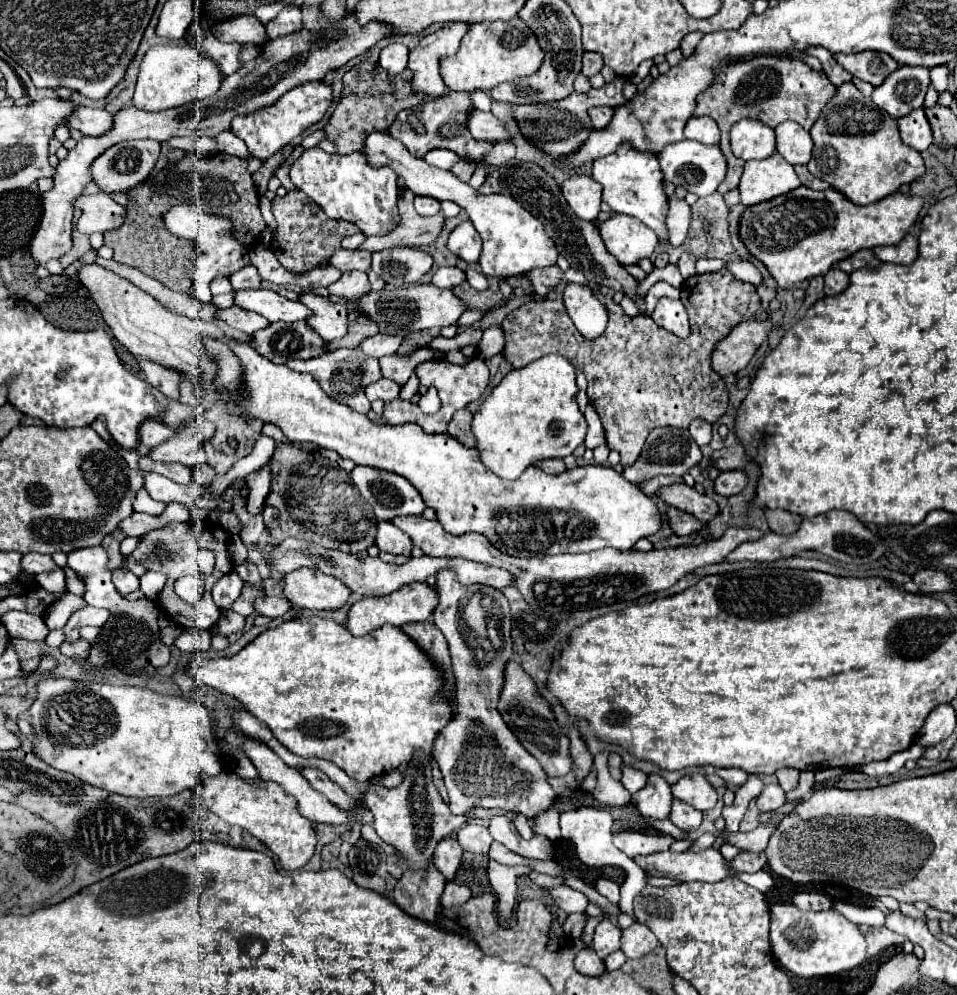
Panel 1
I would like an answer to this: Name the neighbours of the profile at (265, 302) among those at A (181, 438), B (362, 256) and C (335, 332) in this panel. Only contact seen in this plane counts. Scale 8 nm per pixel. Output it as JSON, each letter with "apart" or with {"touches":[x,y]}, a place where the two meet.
{"A":"apart","B":"apart","C":{"touches":[307,307]}}

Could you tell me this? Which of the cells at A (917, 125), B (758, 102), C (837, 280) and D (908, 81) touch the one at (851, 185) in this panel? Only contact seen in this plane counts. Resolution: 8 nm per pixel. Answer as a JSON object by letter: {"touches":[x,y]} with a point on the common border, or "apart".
{"A":{"touches":[904,141]},"B":{"touches":[823,107]},"C":"apart","D":{"touches":[882,109]}}

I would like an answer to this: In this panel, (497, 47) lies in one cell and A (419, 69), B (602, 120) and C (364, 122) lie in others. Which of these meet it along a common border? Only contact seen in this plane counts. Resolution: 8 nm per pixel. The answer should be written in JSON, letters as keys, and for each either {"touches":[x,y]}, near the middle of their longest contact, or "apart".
{"A":{"touches":[450,55]},"B":"apart","C":"apart"}

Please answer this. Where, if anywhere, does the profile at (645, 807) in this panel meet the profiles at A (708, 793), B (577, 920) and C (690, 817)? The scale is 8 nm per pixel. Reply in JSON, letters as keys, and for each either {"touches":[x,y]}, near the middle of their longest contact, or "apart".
{"A":{"touches":[671,792]},"B":"apart","C":{"touches":[670,808]}}

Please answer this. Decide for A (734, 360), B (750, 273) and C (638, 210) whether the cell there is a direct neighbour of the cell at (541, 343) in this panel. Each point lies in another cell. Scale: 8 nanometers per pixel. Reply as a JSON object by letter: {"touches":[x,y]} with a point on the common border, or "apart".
{"A":{"touches":[724,337]},"B":{"touches":[739,278]},"C":"apart"}

